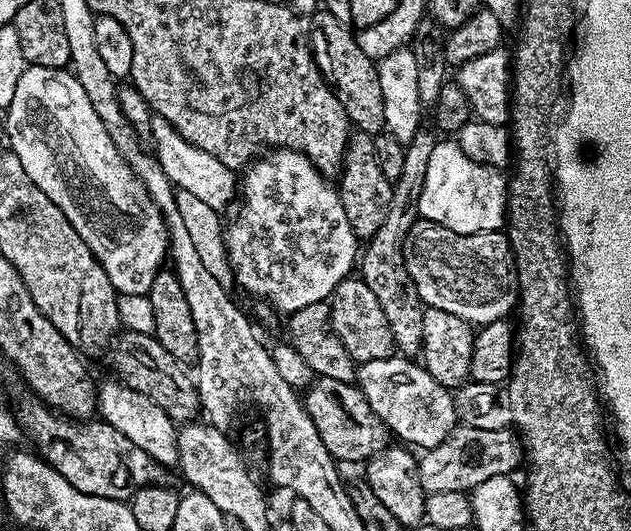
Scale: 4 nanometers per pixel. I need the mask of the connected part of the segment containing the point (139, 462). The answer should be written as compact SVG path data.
M23 394L17 401L17 417L25 427L41 459L48 462L77 491L128 502L140 489L166 482L166 468L131 442L118 428L99 419L71 421L56 413L37 397Z

